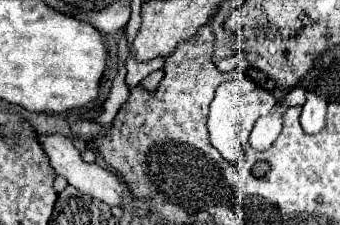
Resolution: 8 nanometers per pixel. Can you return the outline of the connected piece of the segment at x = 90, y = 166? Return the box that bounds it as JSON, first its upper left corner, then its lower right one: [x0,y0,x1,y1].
[38,135,124,205]

